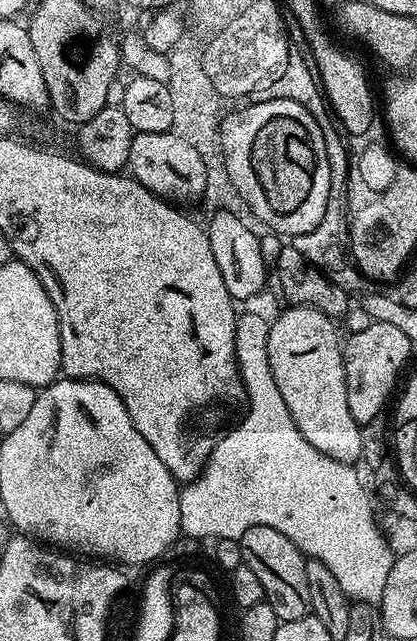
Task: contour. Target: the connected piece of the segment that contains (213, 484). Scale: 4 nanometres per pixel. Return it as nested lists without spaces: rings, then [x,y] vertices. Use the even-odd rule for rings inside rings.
[[[241,311],[237,315],[236,365],[240,367],[240,380],[248,395],[246,411],[239,423],[229,427],[217,439],[216,449],[208,455],[203,472],[180,488],[181,533],[201,542],[213,538],[239,540],[250,526],[270,526],[278,530],[278,534],[286,534],[286,538],[290,538],[305,557],[322,562],[334,578],[338,578],[338,586],[342,586],[353,601],[379,605],[382,590],[386,590],[386,578],[392,569],[393,550],[381,525],[380,528],[376,525],[376,516],[363,486],[344,476],[346,466],[342,462],[310,446],[310,442],[302,438],[302,430],[298,430],[294,418],[290,418],[290,410],[286,410],[286,402],[282,402],[282,394],[278,394],[278,386],[270,374],[269,323],[269,317],[259,316],[256,312]]]

